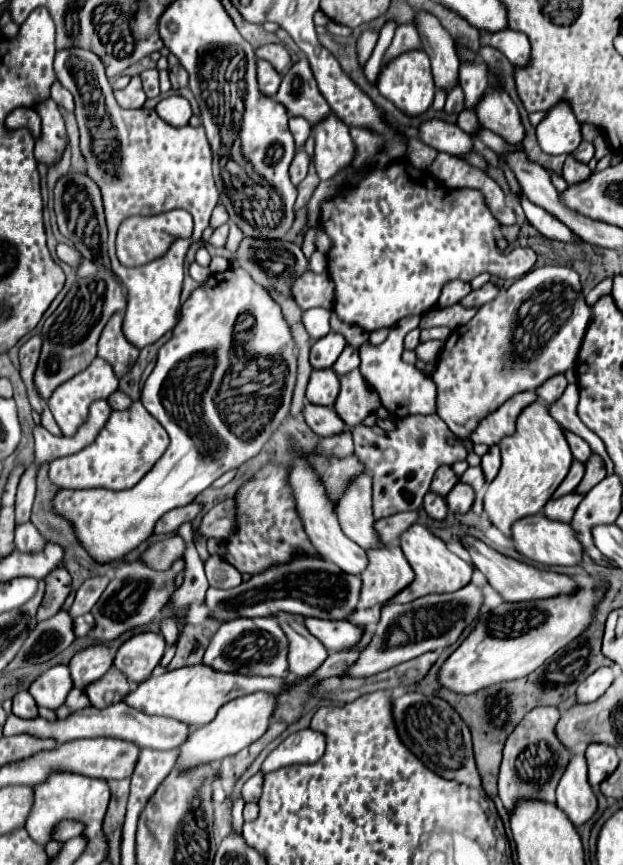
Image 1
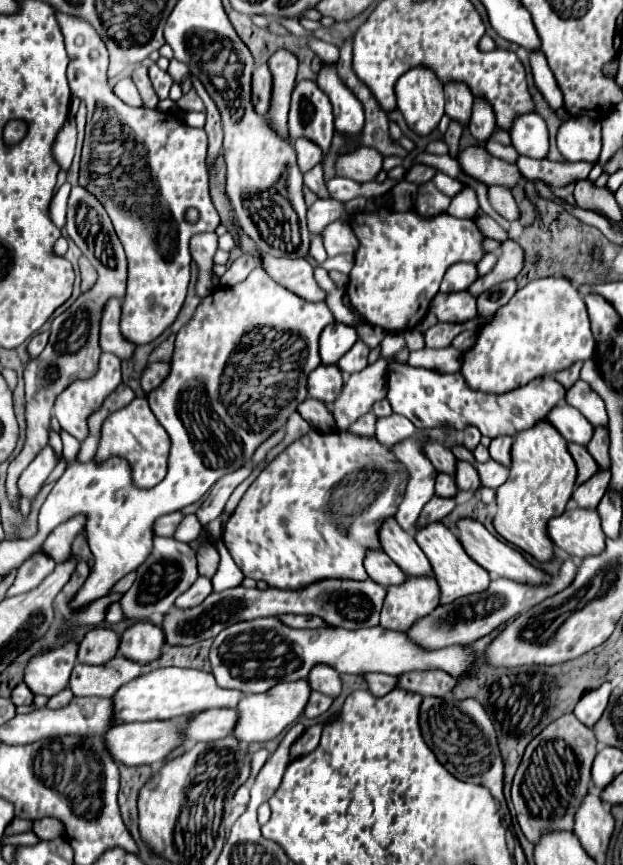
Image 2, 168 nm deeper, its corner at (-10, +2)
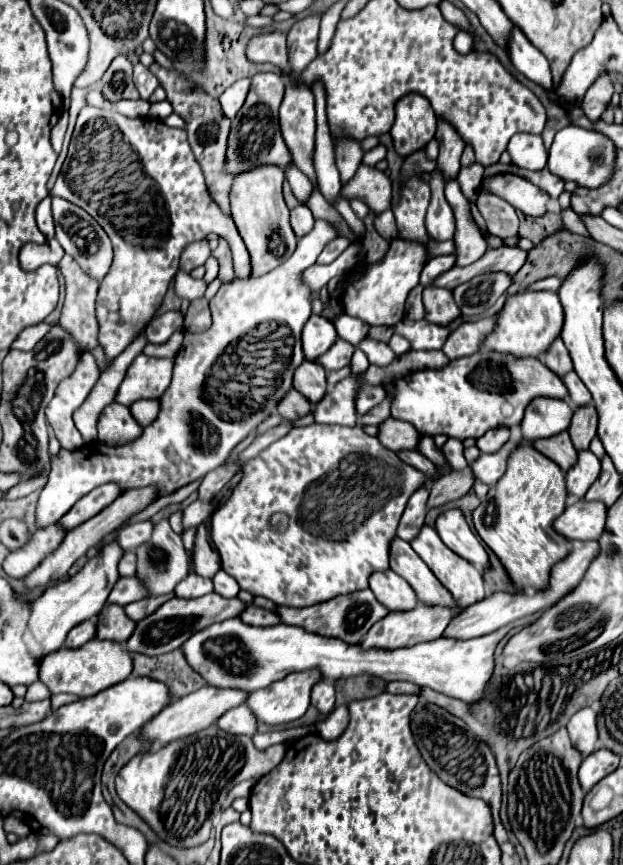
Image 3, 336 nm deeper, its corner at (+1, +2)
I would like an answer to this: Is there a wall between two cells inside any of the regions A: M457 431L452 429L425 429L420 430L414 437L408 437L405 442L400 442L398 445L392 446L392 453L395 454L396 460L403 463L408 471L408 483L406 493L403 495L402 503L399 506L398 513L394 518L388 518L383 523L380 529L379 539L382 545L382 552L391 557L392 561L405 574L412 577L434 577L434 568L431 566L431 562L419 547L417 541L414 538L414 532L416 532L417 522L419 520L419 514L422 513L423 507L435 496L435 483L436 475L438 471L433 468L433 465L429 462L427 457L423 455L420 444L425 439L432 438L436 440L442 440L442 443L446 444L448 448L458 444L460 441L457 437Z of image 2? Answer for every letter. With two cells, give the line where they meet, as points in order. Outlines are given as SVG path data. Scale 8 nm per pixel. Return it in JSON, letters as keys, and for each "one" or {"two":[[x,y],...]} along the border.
{"A":{"two":[[394,517],[394,520],[405,531],[413,534]]}}

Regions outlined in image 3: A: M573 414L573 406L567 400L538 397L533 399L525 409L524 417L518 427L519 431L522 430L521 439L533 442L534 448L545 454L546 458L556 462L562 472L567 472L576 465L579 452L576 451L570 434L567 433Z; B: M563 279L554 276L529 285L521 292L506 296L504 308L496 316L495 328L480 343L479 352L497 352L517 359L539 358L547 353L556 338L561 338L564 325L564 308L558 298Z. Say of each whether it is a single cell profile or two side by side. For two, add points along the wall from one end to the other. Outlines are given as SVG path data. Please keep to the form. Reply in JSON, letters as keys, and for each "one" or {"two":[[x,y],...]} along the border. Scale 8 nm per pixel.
{"A":{"two":[[566,432],[563,431],[554,436],[541,437],[533,442]]},"B":{"two":[[526,289],[545,289],[556,294]]}}

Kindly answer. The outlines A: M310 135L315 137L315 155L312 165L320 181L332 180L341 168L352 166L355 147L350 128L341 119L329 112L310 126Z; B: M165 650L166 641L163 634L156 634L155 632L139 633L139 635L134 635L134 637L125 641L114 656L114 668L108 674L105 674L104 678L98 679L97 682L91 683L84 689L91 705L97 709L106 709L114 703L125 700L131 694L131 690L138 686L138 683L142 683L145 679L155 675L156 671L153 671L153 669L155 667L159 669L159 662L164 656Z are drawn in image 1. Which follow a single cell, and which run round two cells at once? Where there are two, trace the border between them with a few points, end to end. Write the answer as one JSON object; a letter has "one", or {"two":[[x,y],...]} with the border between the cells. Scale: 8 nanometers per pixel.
{"A":"one","B":{"two":[[114,668],[119,670],[133,687]]}}

